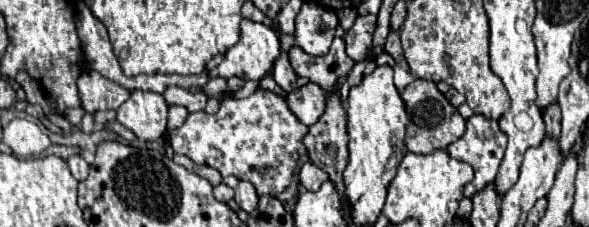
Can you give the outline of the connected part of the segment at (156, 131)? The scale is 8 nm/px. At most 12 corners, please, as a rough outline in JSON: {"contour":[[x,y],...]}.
{"contour":[[132,91],[118,121],[144,141],[166,133],[168,103]]}

